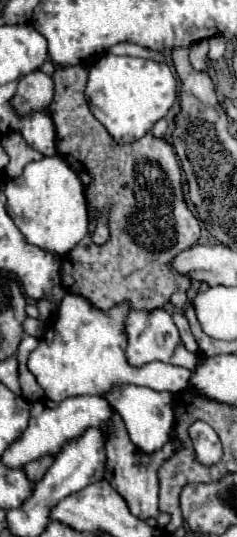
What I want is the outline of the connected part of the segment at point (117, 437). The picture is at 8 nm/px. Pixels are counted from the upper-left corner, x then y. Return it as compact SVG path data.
M116 411L112 415L112 427L114 427L114 433L106 441L106 469L110 471L110 475L104 475L104 479L124 497L124 501L130 507L130 511L138 519L158 517L160 515L160 507L158 507L158 477L156 477L156 471L158 471L160 463L168 455L172 455L174 451L180 449L180 443L178 441L168 441L160 451L146 455L146 453L142 453L138 447L134 447L130 443L128 433L124 429L124 423L122 423L122 419L120 419L120 415Z

